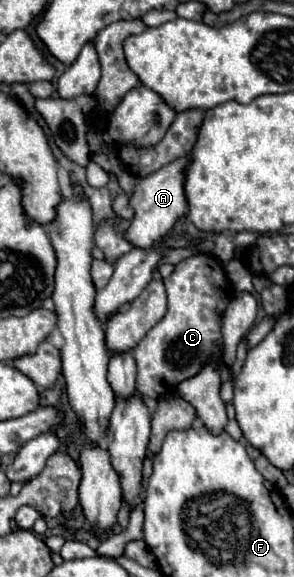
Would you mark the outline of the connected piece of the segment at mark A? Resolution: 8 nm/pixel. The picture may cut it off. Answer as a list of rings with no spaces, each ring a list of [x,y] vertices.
[[[184,157],[140,179],[136,189],[130,193],[130,207],[134,209],[134,219],[130,227],[124,231],[124,239],[128,243],[132,243],[138,249],[148,249],[156,245],[162,237],[168,235],[174,223],[186,213],[186,195],[184,195],[184,167],[186,165],[188,165],[188,159]]]

